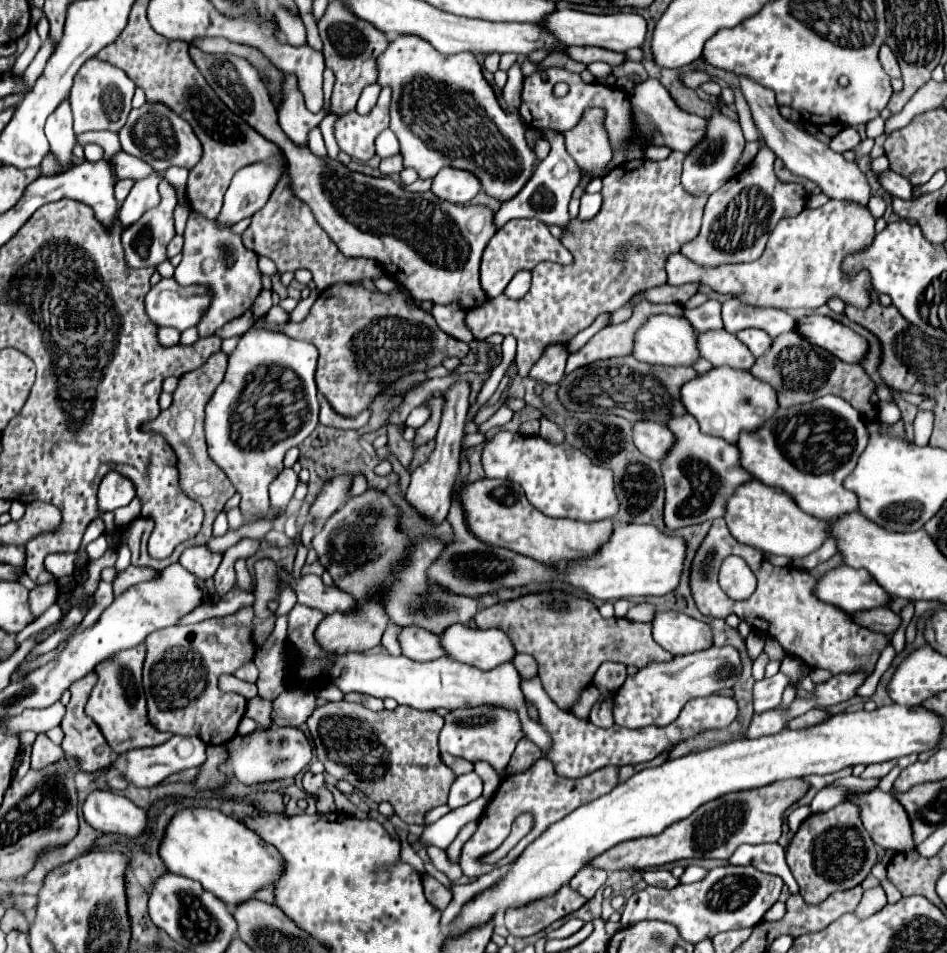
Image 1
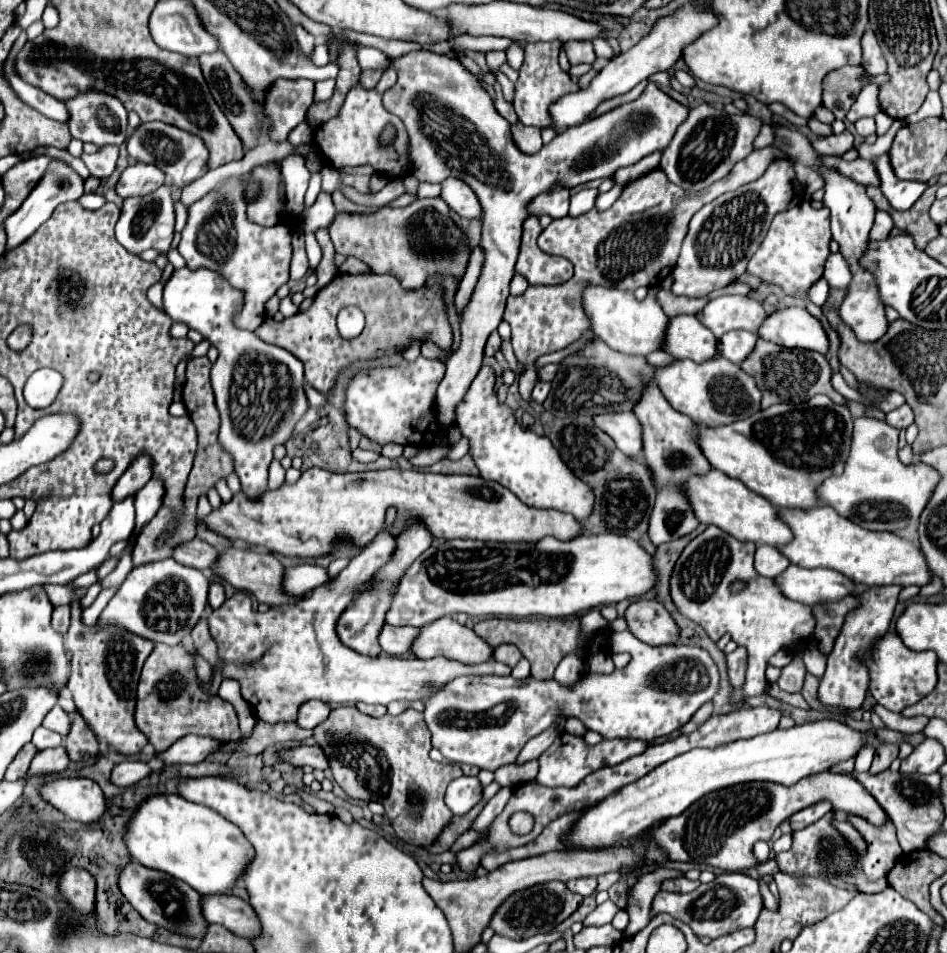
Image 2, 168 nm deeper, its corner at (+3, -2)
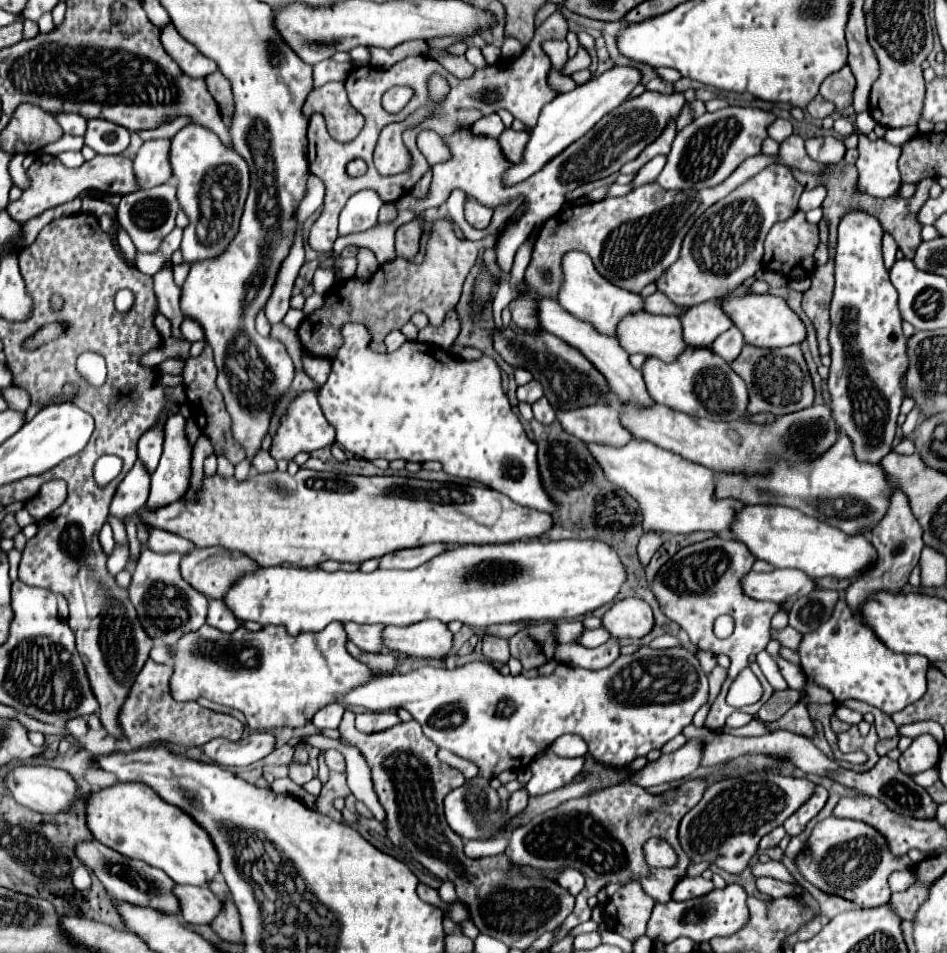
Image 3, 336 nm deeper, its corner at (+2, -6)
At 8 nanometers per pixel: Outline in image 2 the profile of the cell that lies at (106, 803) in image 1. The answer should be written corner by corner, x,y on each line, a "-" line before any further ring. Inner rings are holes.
51,778
43,782
39,796
69,820
95,822
105,812
105,796
89,778

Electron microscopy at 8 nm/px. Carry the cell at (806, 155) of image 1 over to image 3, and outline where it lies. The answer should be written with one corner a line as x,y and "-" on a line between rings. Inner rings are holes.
854,208
850,212
846,212
838,224
838,246
836,246
836,290
834,290
834,298
832,298
832,304
830,304
830,322
832,322
832,328
830,328
830,346
832,346
832,366
830,366
830,378
828,378
828,390
830,390
830,396
832,396
832,414
836,414
836,422
840,426
840,430
844,434
848,434
854,442
854,454
856,458
864,460
864,462
880,462
888,452
890,452
890,446
892,446
892,440
894,440
894,432
896,432
896,418
898,418
898,412
900,412
900,404
904,400
904,392
900,388
900,378
904,376
904,370
906,370
906,336
902,334
902,318
900,318
900,312
898,312
898,294
894,290
894,286
890,284
890,278
888,278
888,270
882,262
882,226
880,222
876,220
876,216
868,214
866,210
860,210
860,208

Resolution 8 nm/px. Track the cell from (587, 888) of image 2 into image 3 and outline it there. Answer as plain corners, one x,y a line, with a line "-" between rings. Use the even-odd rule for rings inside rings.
574,868
564,870
564,874
560,874
560,878
558,878
556,882
558,882
564,890
568,890
570,894
574,894
574,896
578,896
580,890
584,888
584,876
582,876
578,870
574,870

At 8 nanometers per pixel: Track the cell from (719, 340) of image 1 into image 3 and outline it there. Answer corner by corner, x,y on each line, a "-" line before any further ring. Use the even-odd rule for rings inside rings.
650,312
632,314
618,326
618,340
628,354
656,356
664,362
678,360
690,346
682,336
678,316
656,316

